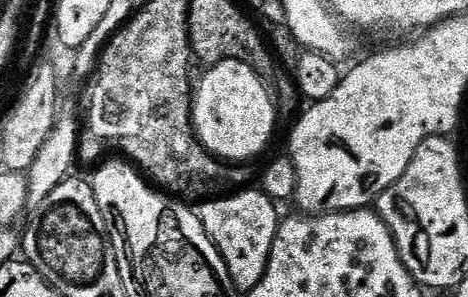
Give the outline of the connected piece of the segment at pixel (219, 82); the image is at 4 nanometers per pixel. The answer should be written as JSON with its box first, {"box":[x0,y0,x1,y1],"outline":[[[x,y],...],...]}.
{"box":[193,61,277,163],"outline":[[[220,61],[218,65],[210,65],[204,70],[205,74],[195,85],[193,98],[193,124],[202,145],[212,156],[224,159],[229,163],[245,163],[256,153],[265,149],[265,144],[273,137],[273,128],[277,125],[277,109],[273,106],[273,97],[269,94],[266,82],[247,63],[238,61]]]}

